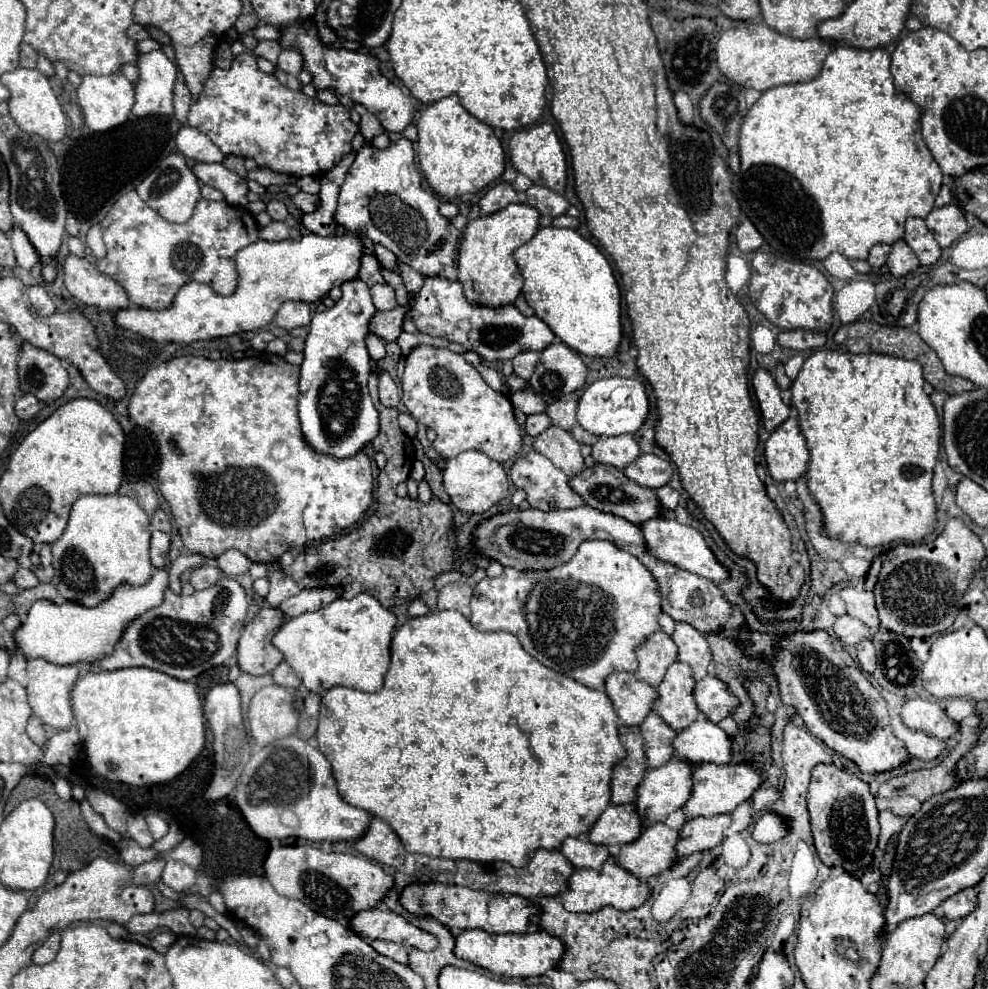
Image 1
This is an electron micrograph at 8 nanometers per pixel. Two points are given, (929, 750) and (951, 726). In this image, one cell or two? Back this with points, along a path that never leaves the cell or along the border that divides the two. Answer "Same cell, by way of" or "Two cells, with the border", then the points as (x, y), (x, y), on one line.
Two cells, with the border (899, 716), (907, 728), (920, 730), (927, 734), (927, 736), (938, 738), (942, 742)

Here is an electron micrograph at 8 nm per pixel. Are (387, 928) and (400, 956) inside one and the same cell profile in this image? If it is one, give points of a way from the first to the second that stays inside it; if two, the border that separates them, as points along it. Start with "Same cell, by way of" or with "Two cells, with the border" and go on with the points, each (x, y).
Two cells, with the border (370, 941), (378, 939), (388, 940), (389, 942), (396, 942), (405, 945), (409, 948)

